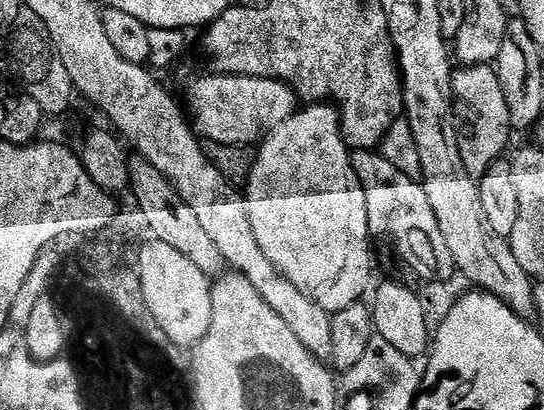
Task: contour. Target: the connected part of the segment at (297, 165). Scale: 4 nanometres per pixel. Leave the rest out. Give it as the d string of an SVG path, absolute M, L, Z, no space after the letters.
M313 102L308 106L302 107L294 112L291 118L287 118L287 122L283 122L270 136L266 136L261 141L256 149L253 169L247 183L244 185L243 195L247 206L247 214L251 218L251 230L255 230L255 242L259 242L259 250L263 250L263 254L267 254L269 261L277 267L277 271L282 276L286 276L295 287L303 290L303 294L307 294L307 298L311 298L316 304L323 306L325 312L332 314L339 310L347 310L347 306L356 304L362 299L361 295L365 291L367 291L366 293L370 291L371 285L374 283L374 241L369 235L369 227L367 226L367 198L363 194L363 186L353 169L351 149L345 143L345 137L341 135L341 114L332 103Z

